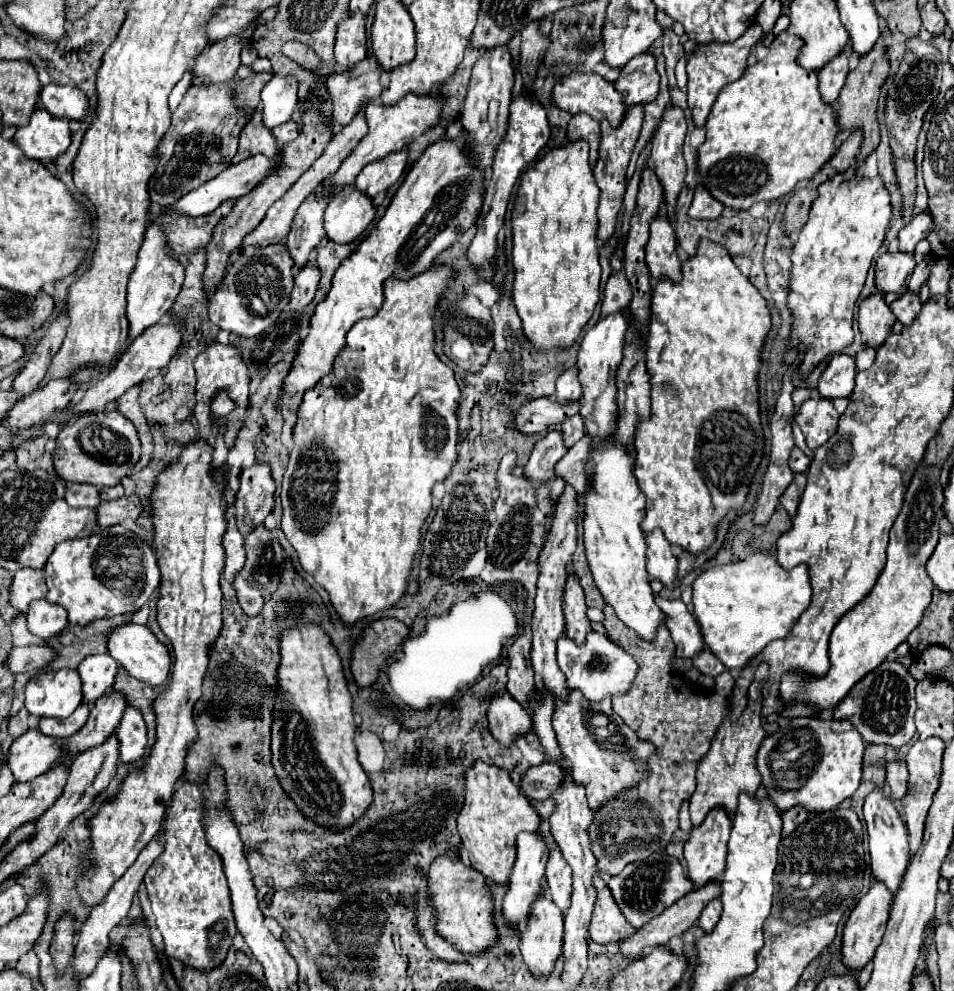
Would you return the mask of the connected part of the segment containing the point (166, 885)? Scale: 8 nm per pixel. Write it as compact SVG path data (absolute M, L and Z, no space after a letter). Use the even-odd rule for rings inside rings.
M184 783L174 791L164 819L164 839L166 839L164 851L158 855L156 863L148 869L144 877L144 885L148 889L148 897L156 917L156 927L164 937L164 951L166 955L180 959L182 963L194 969L212 969L224 961L228 949L232 947L232 939L236 935L236 923L232 915L230 891L222 867L222 857L206 841L204 795L196 785Z

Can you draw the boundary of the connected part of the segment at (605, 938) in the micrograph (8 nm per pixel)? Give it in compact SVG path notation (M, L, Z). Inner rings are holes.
M594 879L594 887L598 887L596 889L598 897L596 897L596 905L594 905L594 913L588 929L590 939L600 945L608 945L608 943L624 941L626 937L634 935L636 929L624 919L620 907L612 899L608 885L602 879Z

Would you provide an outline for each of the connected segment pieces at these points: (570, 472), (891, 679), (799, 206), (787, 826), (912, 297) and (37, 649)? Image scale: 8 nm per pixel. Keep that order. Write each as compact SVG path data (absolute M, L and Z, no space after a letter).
M584 437L574 447L570 447L568 453L556 465L556 473L560 477L564 477L566 483L572 483L572 487L576 487L578 495L584 495L590 487L590 479L584 471L584 465L588 463L592 451L594 451L594 439Z
M888 659L876 671L872 671L868 679L862 679L860 683L856 683L856 687L852 687L852 695L848 695L848 699L844 699L840 707L836 707L834 719L852 721L866 743L882 743L900 749L910 743L912 735L916 733L914 687L916 681L910 671L896 659Z
M816 175L804 187L796 189L794 195L790 197L788 207L786 207L786 215L784 215L784 233L786 235L794 235L796 231L800 231L804 227L804 223L808 219L810 205L818 195L816 189L820 183L822 183L822 179Z
M790 807L788 811L782 813L782 821L784 821L784 829L782 835L790 835L802 821L808 819L808 811L804 807Z
M906 291L902 297L898 297L890 309L892 313L898 317L898 321L902 321L904 325L912 323L914 315L920 311L922 303L920 303L920 293L912 293L912 291Z
M28 645L14 647L6 659L6 665L12 673L38 673L56 657L56 649L48 645Z

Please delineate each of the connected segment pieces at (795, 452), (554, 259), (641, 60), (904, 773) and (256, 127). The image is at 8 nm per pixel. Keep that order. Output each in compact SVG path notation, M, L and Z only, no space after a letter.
M794 447L792 449L792 455L790 455L790 469L794 471L794 473L804 473L804 471L808 471L808 465L810 465L810 459L798 449L798 447Z
M584 141L550 151L522 177L518 199L512 209L512 265L516 267L512 299L522 319L524 335L540 351L572 347L600 301L600 263L596 243L598 199L600 191L592 179L588 143Z
M652 51L630 59L616 79L616 89L624 91L628 107L650 103L658 97L660 75L656 71L656 57Z
M904 761L886 763L886 783L894 799L902 801L908 793L908 767Z
M254 111L250 123L240 133L240 147L238 147L238 153L232 161L240 163L252 155L266 155L268 159L272 159L272 157L276 157L276 153L278 153L276 137L262 123L262 113Z

